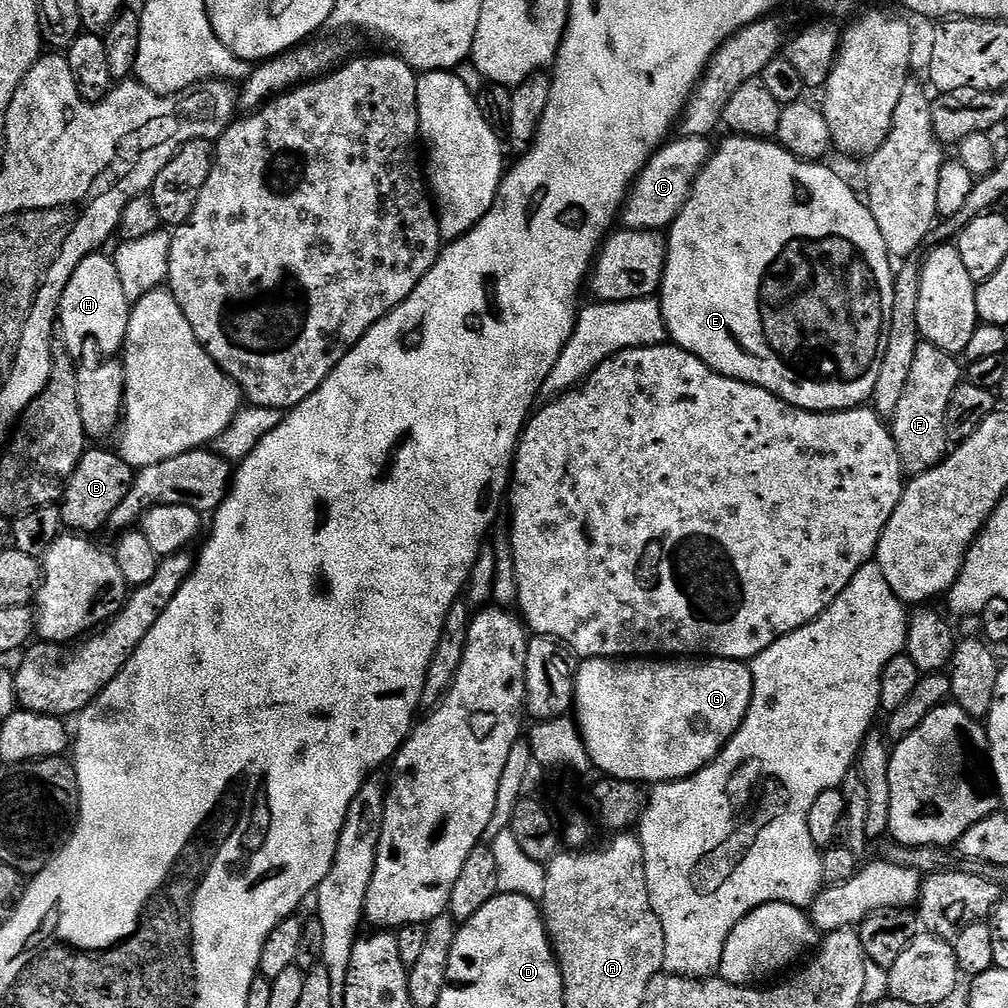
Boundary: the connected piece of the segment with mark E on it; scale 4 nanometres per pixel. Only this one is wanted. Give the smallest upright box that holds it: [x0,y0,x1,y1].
[658,134,894,412]

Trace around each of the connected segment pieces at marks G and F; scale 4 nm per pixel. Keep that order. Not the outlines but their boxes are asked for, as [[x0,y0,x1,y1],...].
[[574,658,752,786],[890,342,962,474]]

